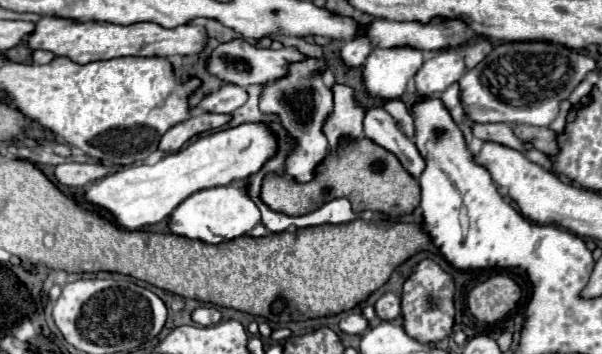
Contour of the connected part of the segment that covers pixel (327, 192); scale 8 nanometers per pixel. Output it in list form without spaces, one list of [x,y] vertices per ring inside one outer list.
[[[362,139],[358,143],[350,143],[338,153],[330,153],[324,165],[320,165],[314,181],[300,185],[288,175],[266,175],[262,185],[262,201],[274,211],[286,215],[306,215],[320,209],[326,201],[336,197],[348,197],[354,209],[358,211],[378,211],[388,215],[410,215],[420,203],[420,185],[418,179],[412,177],[394,153],[376,145],[370,139]]]

